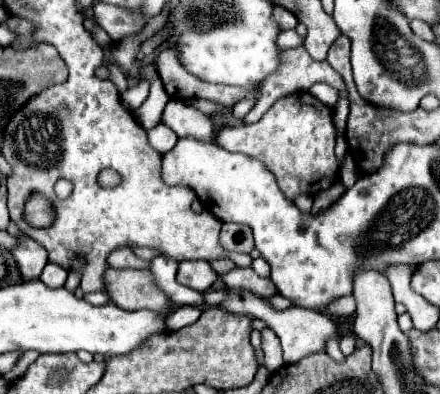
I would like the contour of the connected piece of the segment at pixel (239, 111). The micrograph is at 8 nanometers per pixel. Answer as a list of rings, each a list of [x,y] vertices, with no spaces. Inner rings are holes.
[[[243,99],[233,106],[232,113],[235,117],[242,119],[252,109],[255,103],[256,99]]]

